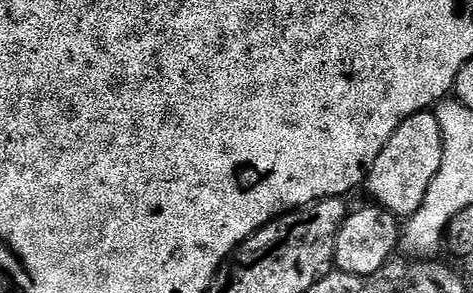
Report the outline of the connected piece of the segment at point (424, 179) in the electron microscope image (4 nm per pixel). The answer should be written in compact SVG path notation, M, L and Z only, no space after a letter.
M426 111L411 115L406 121L399 123L395 135L387 139L387 147L379 151L379 159L375 159L371 167L367 178L367 190L373 196L370 198L388 213L394 213L398 219L408 219L415 211L419 211L419 203L423 203L423 195L427 195L427 187L431 187L431 179L435 179L439 171L439 163L443 163L443 139L436 112Z

